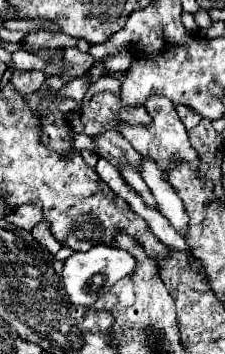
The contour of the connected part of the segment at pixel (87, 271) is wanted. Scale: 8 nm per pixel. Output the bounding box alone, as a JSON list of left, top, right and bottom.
[61,243,135,307]

